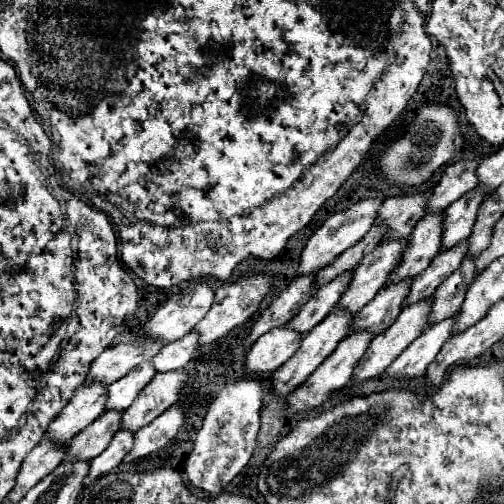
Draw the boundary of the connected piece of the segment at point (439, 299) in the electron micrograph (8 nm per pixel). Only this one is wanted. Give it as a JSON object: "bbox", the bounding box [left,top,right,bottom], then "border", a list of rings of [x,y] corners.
{"bbox":[427,258,475,324],"border":[[[467,258],[433,294],[427,324],[437,324],[449,316],[455,316],[455,312],[463,304],[463,296],[467,294],[467,288],[473,282],[473,278],[475,278],[475,258]]]}

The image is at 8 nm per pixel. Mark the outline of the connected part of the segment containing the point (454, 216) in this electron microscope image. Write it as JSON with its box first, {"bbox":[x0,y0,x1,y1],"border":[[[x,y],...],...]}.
{"bbox":[441,188,485,252],"border":[[[477,188],[473,192],[463,194],[457,202],[453,202],[445,214],[443,214],[443,236],[441,236],[441,252],[457,246],[461,240],[465,240],[475,224],[477,210],[481,202],[485,200],[483,188]]]}

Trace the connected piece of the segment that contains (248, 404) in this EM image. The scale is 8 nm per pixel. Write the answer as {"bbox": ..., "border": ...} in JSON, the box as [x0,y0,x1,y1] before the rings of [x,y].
{"bbox":[183,376,263,496],"border":[[[245,376],[241,380],[229,382],[213,400],[203,420],[203,428],[197,432],[195,448],[183,462],[183,470],[187,472],[187,478],[195,488],[217,496],[247,466],[255,450],[255,440],[259,432],[259,408],[263,390],[263,378],[257,380],[255,376]]]}

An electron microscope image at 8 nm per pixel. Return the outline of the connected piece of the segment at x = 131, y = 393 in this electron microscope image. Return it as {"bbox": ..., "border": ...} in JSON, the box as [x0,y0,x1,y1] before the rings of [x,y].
{"bbox":[105,362,155,412],"border":[[[143,362],[139,366],[135,366],[127,376],[123,376],[121,380],[117,380],[115,384],[111,384],[107,390],[107,404],[105,404],[105,412],[109,410],[117,410],[123,412],[141,392],[143,386],[149,384],[149,380],[155,376],[155,370],[151,368],[151,362]]]}

